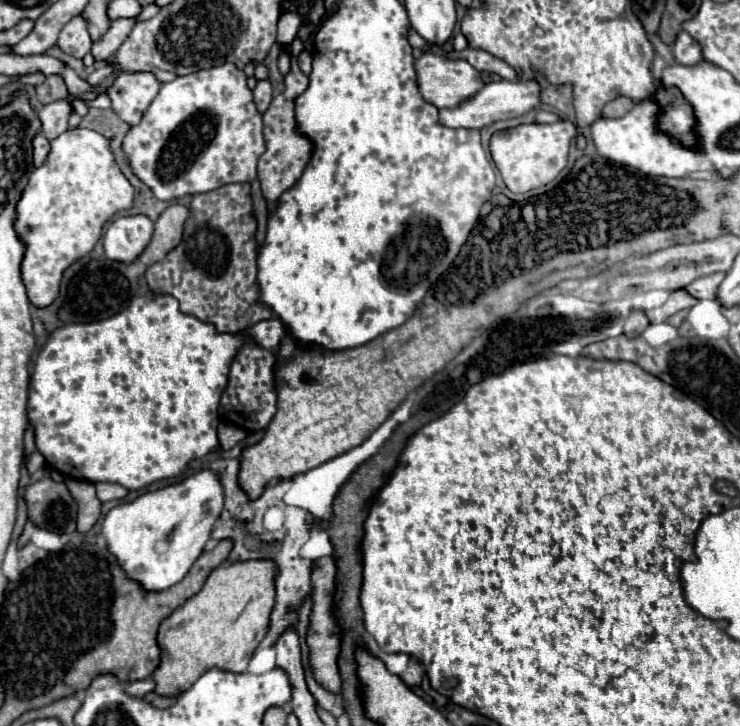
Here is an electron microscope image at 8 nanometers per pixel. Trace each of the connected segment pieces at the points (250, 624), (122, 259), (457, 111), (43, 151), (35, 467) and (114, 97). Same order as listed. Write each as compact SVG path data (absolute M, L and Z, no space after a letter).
M250 559L216 567L210 573L204 587L200 589L200 593L196 593L182 607L178 607L168 619L162 621L158 633L162 661L152 675L152 679L156 681L154 691L158 695L180 695L212 667L242 673L248 667L254 649L268 633L268 615L272 613L274 601L276 601L276 563L272 563L272 559Z
M146 215L118 217L112 221L104 235L106 259L118 263L134 263L152 239L154 223Z
M520 79L520 81L498 81L498 83L488 83L482 87L482 91L460 103L454 109L440 109L440 123L446 127L468 127L468 129L480 129L486 127L494 121L500 119L512 119L512 117L520 117L532 109L536 109L540 105L540 93L542 87L536 79Z
M38 133L38 135L32 139L32 157L34 157L34 167L40 167L40 165L44 163L48 151L50 151L50 143L48 143L48 139L46 139L44 135Z
M34 451L32 457L26 461L26 469L28 469L30 477L34 477L42 467L44 467L44 457L42 457L38 451Z
M120 73L104 91L112 101L112 111L128 125L140 123L144 111L160 91L160 81L152 73Z

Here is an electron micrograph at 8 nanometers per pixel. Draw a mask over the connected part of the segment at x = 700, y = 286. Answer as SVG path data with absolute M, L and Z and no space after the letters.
M712 273L712 275L704 275L700 279L694 279L686 291L694 297L694 299L714 299L716 297L716 289L722 283L724 273Z

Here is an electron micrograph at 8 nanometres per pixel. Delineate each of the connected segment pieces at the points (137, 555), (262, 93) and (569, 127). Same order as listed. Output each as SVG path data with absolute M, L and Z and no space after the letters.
M202 469L176 485L168 485L158 491L148 491L130 503L122 503L110 509L102 523L102 535L106 537L108 549L120 561L128 577L140 581L146 591L162 591L184 579L194 561L202 555L222 509L224 509L224 489L220 483L220 475L216 475L212 469Z
M262 79L262 81L256 83L256 89L254 89L254 103L256 103L258 111L264 113L264 111L268 109L270 101L272 101L272 85L270 85L268 79Z
M558 121L552 125L528 123L514 129L496 131L490 137L490 153L502 175L502 181L512 193L528 193L532 189L544 187L558 177L566 167L570 141L576 137L576 125L570 121Z

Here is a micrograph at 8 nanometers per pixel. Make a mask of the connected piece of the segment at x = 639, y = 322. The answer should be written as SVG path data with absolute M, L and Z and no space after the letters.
M632 311L630 317L624 323L624 335L630 337L630 339L638 337L638 335L642 335L646 331L648 325L650 325L650 321L646 319L646 315L642 311Z

